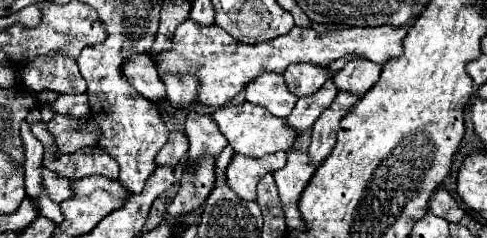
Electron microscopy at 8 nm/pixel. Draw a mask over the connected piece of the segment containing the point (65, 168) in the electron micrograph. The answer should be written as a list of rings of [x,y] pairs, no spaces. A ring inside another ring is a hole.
[[[36,123],[30,127],[38,141],[44,145],[44,167],[64,175],[66,179],[82,179],[88,175],[104,175],[110,179],[118,179],[118,165],[110,155],[104,155],[100,147],[86,147],[72,155],[54,157],[56,145],[52,143],[50,133],[46,131],[44,123]]]

